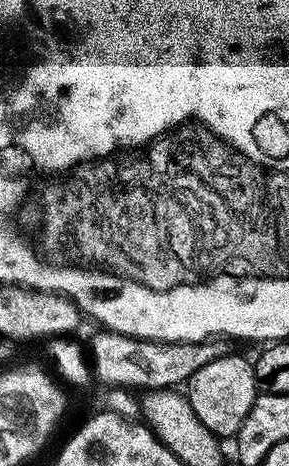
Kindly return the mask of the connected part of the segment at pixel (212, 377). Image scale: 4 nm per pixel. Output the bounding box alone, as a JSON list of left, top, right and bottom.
[185,352,259,440]

